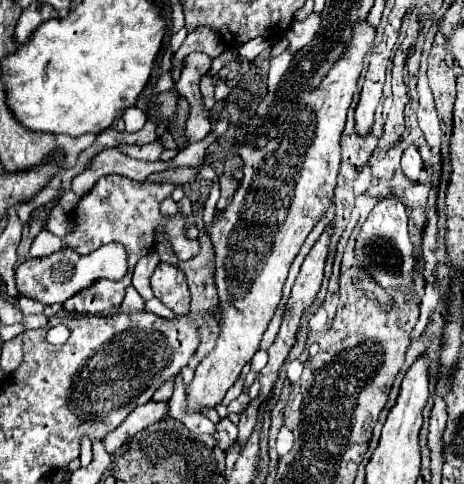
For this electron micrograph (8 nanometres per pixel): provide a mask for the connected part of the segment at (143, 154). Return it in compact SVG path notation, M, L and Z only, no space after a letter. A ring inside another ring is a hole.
M160 140L146 144L146 146L122 146L122 152L126 152L132 158L142 158L142 160L160 160L164 146Z

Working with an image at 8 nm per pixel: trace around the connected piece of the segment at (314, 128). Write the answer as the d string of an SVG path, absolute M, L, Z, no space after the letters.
M368 22L354 26L354 36L342 54L342 58L334 64L334 68L324 76L318 88L310 92L302 92L298 98L292 98L292 110L280 126L280 132L274 140L270 140L264 148L246 146L240 150L244 162L244 178L240 180L240 188L248 196L234 196L222 216L214 218L212 244L216 250L216 288L220 296L220 306L224 312L224 320L220 322L220 338L216 348L198 364L194 372L194 380L188 386L188 410L200 412L200 408L214 408L222 402L228 388L238 380L240 370L248 364L254 352L260 348L262 334L268 328L270 318L282 298L282 286L288 278L288 270L292 260L298 256L306 236L324 218L326 210L332 206L336 176L340 170L340 136L346 124L346 112L352 102L352 94L356 90L358 76L362 72L362 62L366 52L374 44L374 28Z

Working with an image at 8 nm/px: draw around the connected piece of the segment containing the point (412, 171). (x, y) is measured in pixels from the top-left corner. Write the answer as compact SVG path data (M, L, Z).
M406 148L406 152L402 154L402 172L404 172L404 176L412 182L418 182L422 170L424 170L424 162L420 158L420 152L416 148Z

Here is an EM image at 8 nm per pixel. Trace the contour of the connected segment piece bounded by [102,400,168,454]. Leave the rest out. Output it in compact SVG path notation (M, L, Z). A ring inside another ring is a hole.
M146 402L142 406L136 406L126 420L110 434L106 434L104 448L108 454L114 454L118 448L122 448L134 434L138 434L142 428L148 428L150 424L158 422L160 418L164 418L168 414L168 402Z

